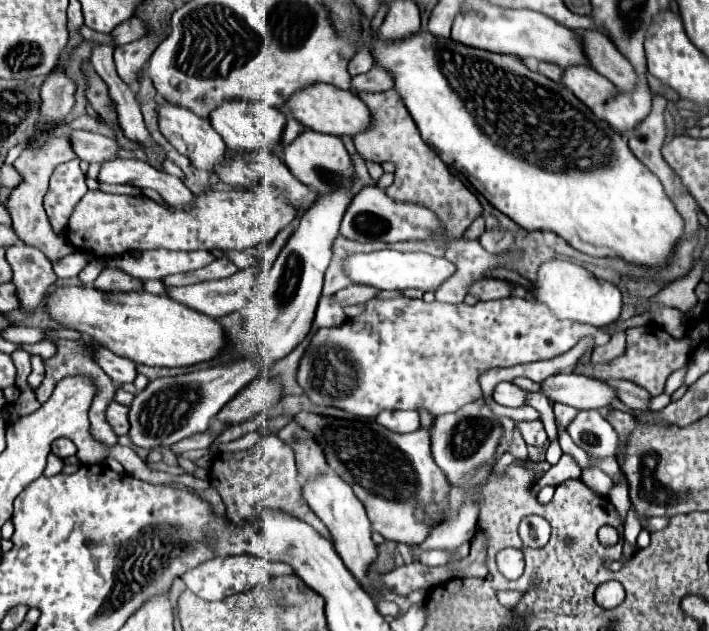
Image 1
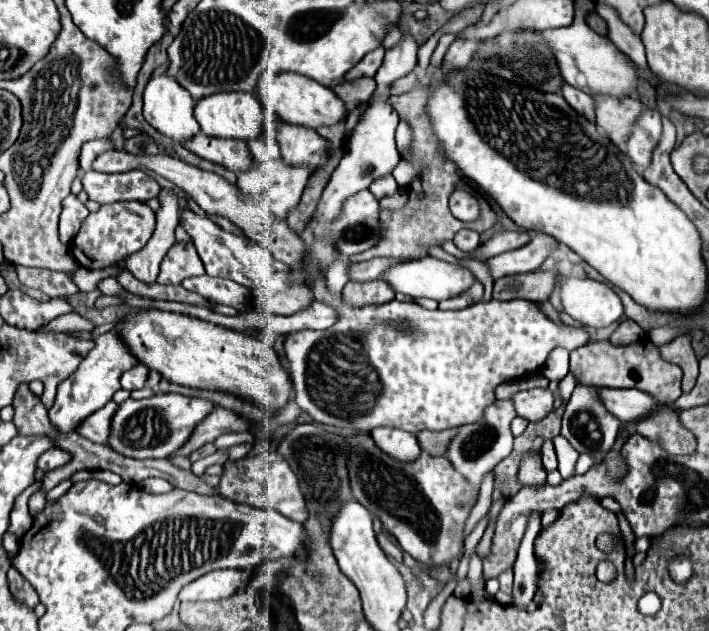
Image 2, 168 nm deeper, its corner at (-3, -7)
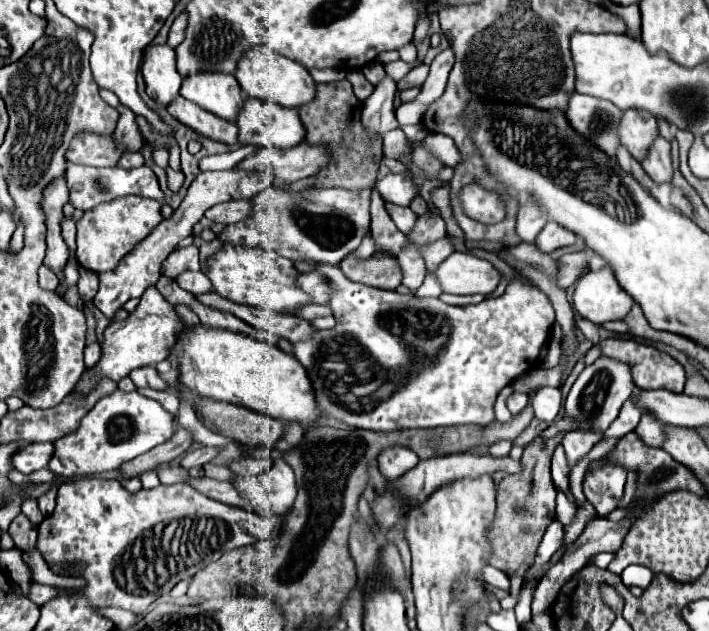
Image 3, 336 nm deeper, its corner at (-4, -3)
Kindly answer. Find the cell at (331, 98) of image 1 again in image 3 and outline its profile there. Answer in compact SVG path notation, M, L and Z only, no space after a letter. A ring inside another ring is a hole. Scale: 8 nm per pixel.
M256 45L248 51L244 51L244 55L238 59L234 77L240 85L240 89L248 95L248 97L260 97L260 99L270 99L282 107L300 107L308 101L312 101L314 95L314 79L310 77L310 73L296 61L274 53L272 49L268 49L266 45Z

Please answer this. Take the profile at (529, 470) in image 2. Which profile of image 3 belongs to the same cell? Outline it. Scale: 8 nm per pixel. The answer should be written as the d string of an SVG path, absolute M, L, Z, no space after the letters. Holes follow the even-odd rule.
M562 417L552 425L548 425L548 429L544 429L534 443L524 447L524 455L522 455L524 471L520 475L504 477L498 485L498 495L496 495L498 509L490 529L490 543L494 549L490 565L504 571L508 577L514 575L522 565L530 567L534 563L542 535L546 533L548 525L554 521L556 487L550 479L550 459L554 449L562 443L564 435L574 429L578 429L578 423L572 417Z

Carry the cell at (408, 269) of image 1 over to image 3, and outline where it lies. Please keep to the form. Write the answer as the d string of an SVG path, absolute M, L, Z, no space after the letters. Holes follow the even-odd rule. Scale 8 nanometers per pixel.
M454 251L446 261L440 263L436 277L440 279L444 293L490 295L498 287L502 273L486 259L480 259L472 253Z

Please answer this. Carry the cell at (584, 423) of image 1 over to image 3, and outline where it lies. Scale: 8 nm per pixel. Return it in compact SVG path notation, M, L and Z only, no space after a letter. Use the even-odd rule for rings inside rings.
M598 357L592 365L588 365L578 379L574 381L568 397L566 397L566 415L574 417L580 423L580 429L596 429L606 431L608 425L618 417L620 407L636 389L630 373L630 365L612 359L612 357Z

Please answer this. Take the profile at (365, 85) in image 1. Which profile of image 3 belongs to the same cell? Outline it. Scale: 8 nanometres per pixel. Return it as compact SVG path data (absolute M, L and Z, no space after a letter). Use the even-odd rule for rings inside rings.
M424 63L416 65L402 81L398 81L398 89L404 91L404 89L408 89L408 87L422 87L422 83L424 83L426 77L428 77L428 71L430 71L428 65L424 65Z

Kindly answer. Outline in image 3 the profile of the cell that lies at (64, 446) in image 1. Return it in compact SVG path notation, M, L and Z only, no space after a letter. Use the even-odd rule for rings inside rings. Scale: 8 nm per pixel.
M28 443L12 455L12 467L20 473L44 469L52 457L52 443Z

